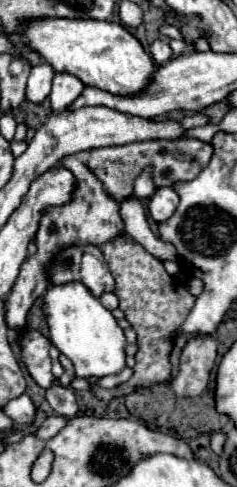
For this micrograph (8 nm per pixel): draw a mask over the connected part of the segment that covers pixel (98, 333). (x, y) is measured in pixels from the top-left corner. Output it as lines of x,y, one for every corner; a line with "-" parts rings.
70,282
68,286
50,286
44,296
44,314
50,328
50,342
72,360
76,376
110,376
126,368
126,346
128,340
124,330
118,326
110,310
106,310
98,298
94,298
88,288
80,282

